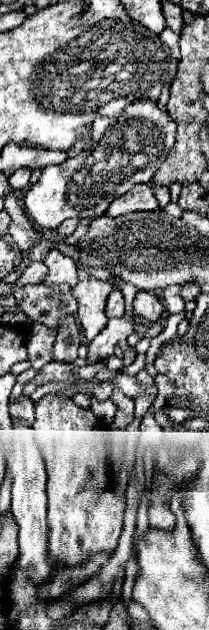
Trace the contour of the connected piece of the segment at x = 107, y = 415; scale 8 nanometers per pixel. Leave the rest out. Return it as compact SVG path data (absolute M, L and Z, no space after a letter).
M95 398L91 399L91 411L105 423L111 423L116 414L116 406L109 399L103 402L99 402Z

